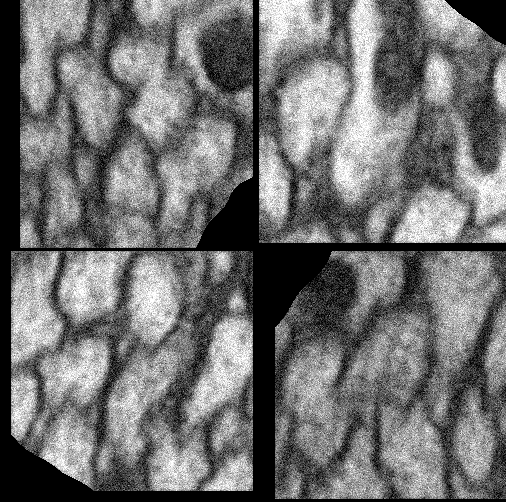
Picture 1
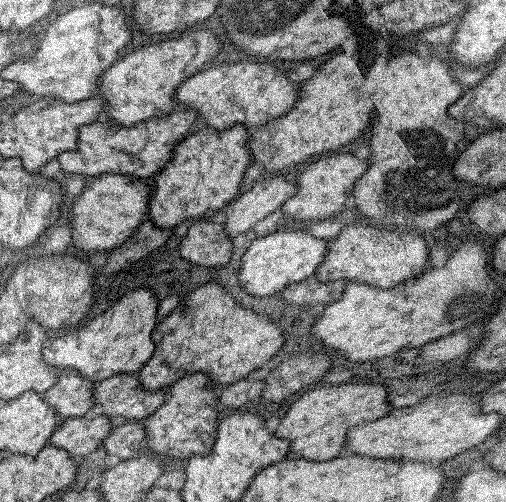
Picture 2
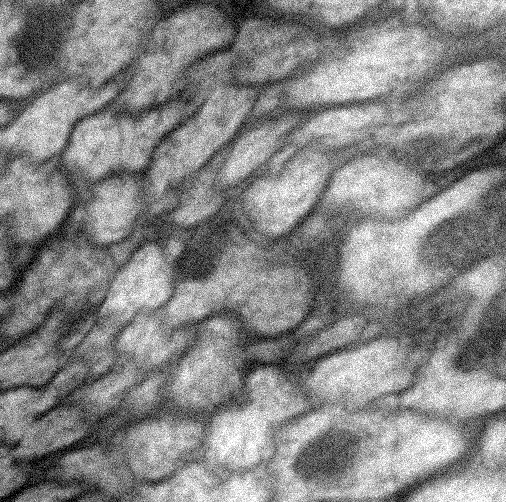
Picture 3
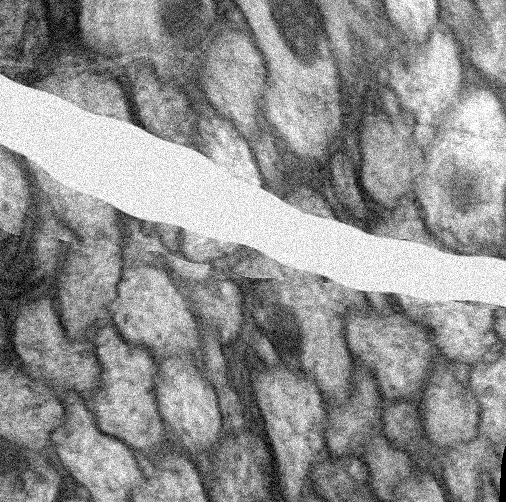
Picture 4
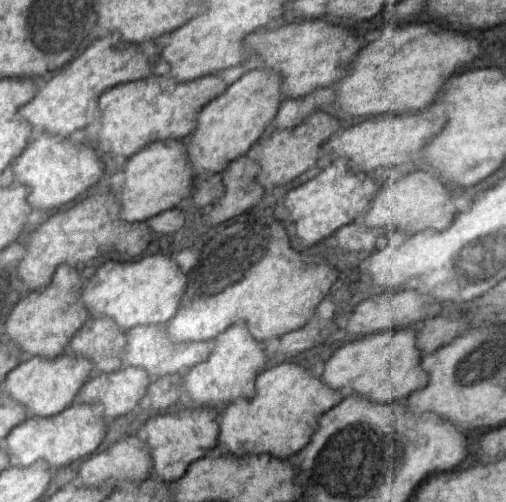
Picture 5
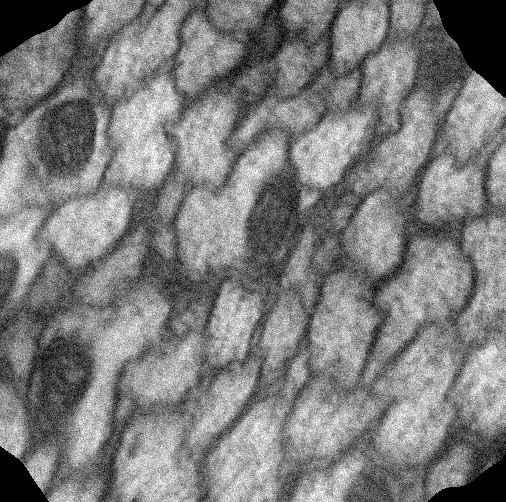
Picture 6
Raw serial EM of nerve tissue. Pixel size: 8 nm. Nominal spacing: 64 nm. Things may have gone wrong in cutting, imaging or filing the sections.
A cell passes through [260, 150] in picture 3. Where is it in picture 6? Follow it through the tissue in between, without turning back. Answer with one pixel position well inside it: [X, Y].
[281, 329]

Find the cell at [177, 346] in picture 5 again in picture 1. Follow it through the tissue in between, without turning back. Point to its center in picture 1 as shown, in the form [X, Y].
[38, 140]

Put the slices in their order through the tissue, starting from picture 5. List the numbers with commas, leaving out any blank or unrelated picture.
5, 6, 1, 3, 4, 2

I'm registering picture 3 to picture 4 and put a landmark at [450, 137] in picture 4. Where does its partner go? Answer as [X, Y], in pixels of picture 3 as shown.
[384, 432]

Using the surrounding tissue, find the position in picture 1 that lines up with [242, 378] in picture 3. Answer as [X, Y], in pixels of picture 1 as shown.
[113, 86]

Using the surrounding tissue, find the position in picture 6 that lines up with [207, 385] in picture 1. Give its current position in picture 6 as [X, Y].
[353, 131]

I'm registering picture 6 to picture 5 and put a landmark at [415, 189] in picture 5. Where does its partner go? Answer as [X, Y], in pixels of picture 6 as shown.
[167, 394]

